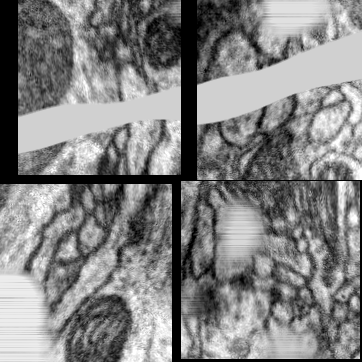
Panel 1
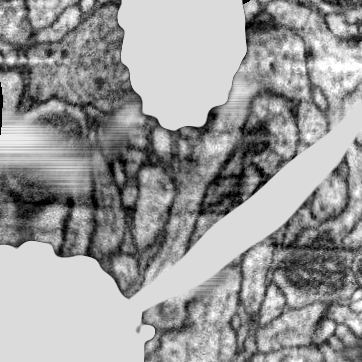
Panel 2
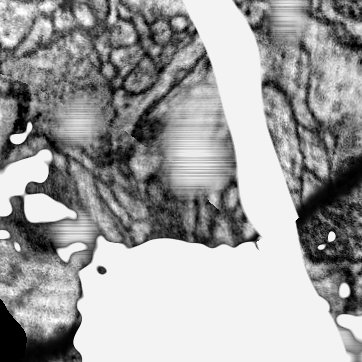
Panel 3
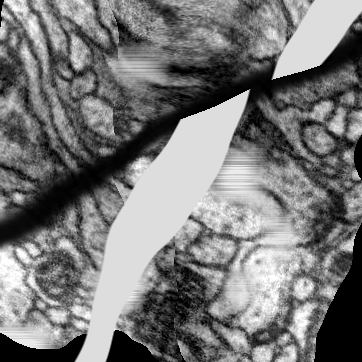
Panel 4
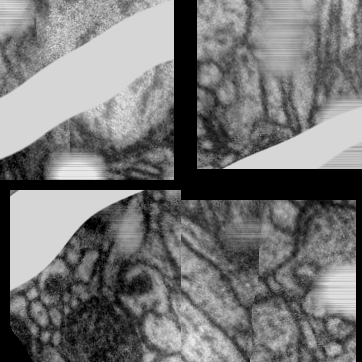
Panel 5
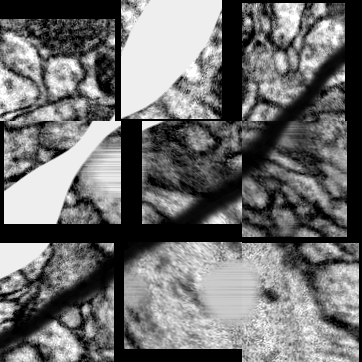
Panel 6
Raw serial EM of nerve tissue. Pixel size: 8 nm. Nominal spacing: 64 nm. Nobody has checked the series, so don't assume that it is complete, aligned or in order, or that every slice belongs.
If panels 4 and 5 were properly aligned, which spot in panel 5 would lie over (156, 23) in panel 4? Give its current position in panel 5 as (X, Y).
(87, 19)

